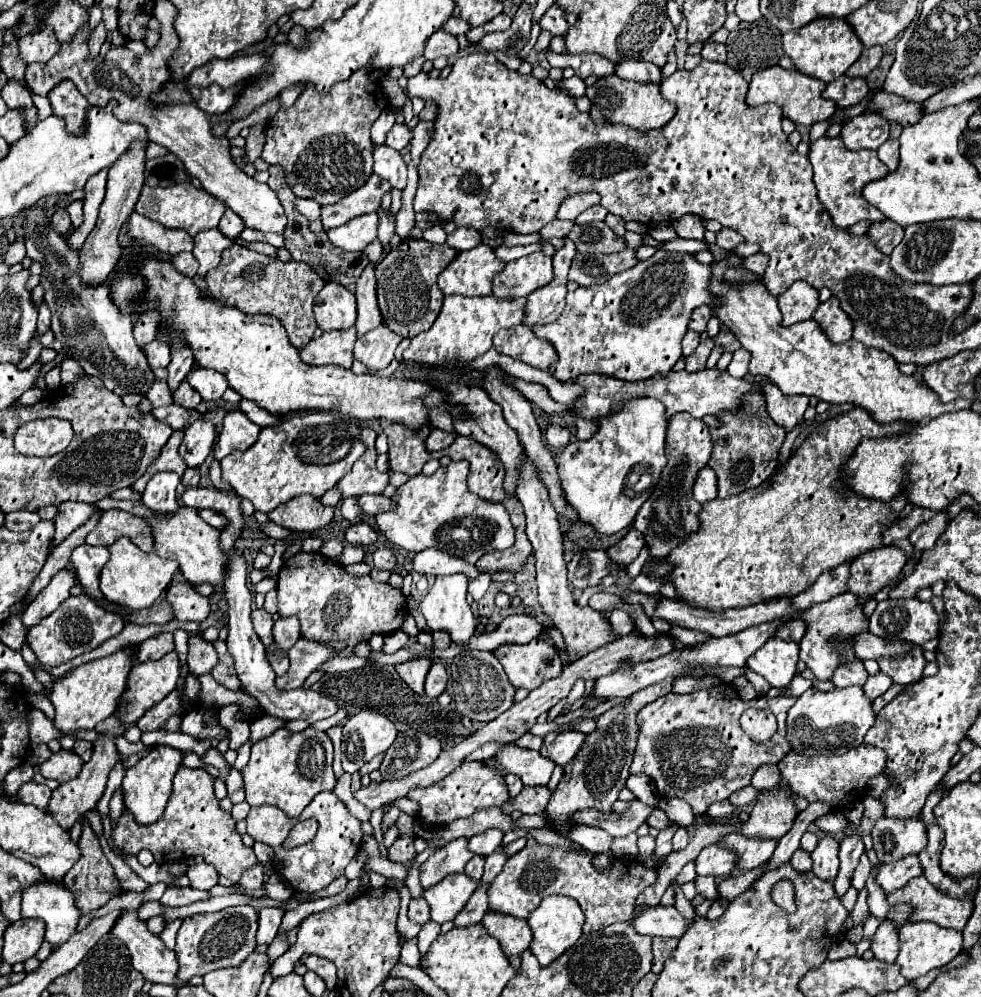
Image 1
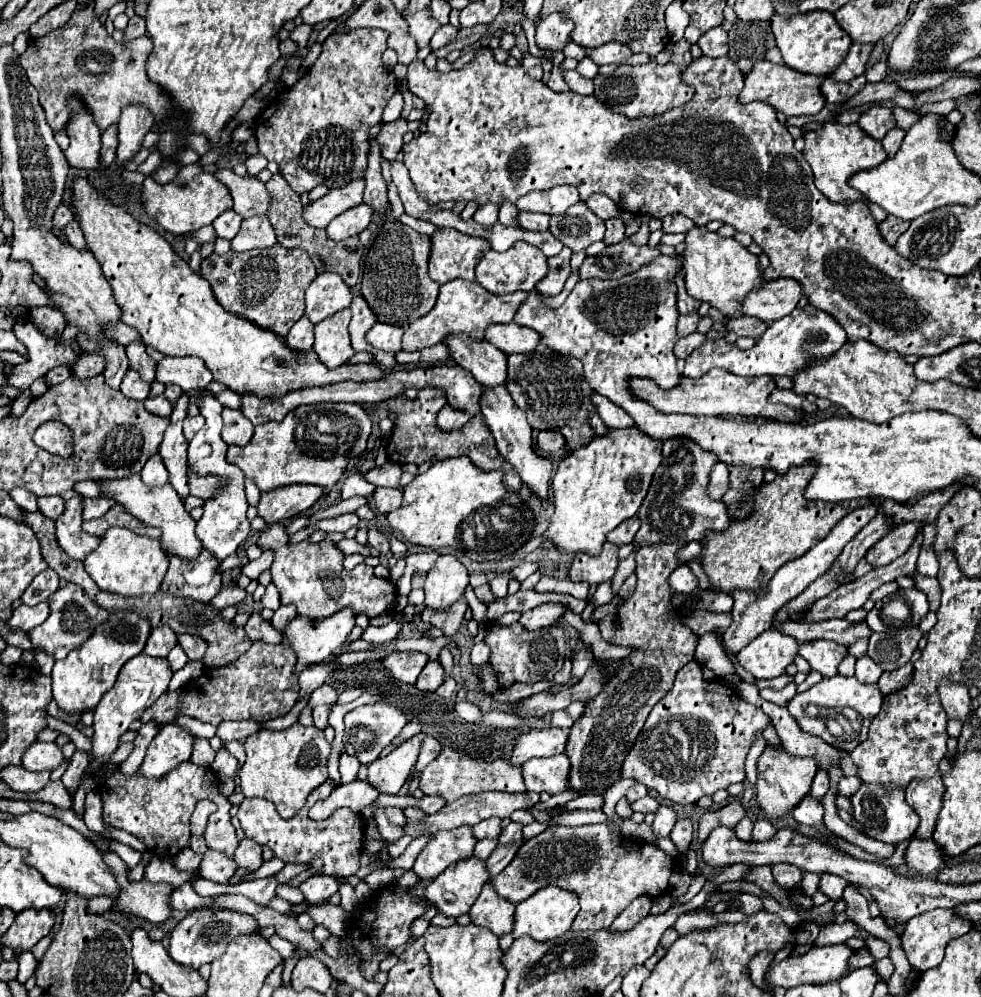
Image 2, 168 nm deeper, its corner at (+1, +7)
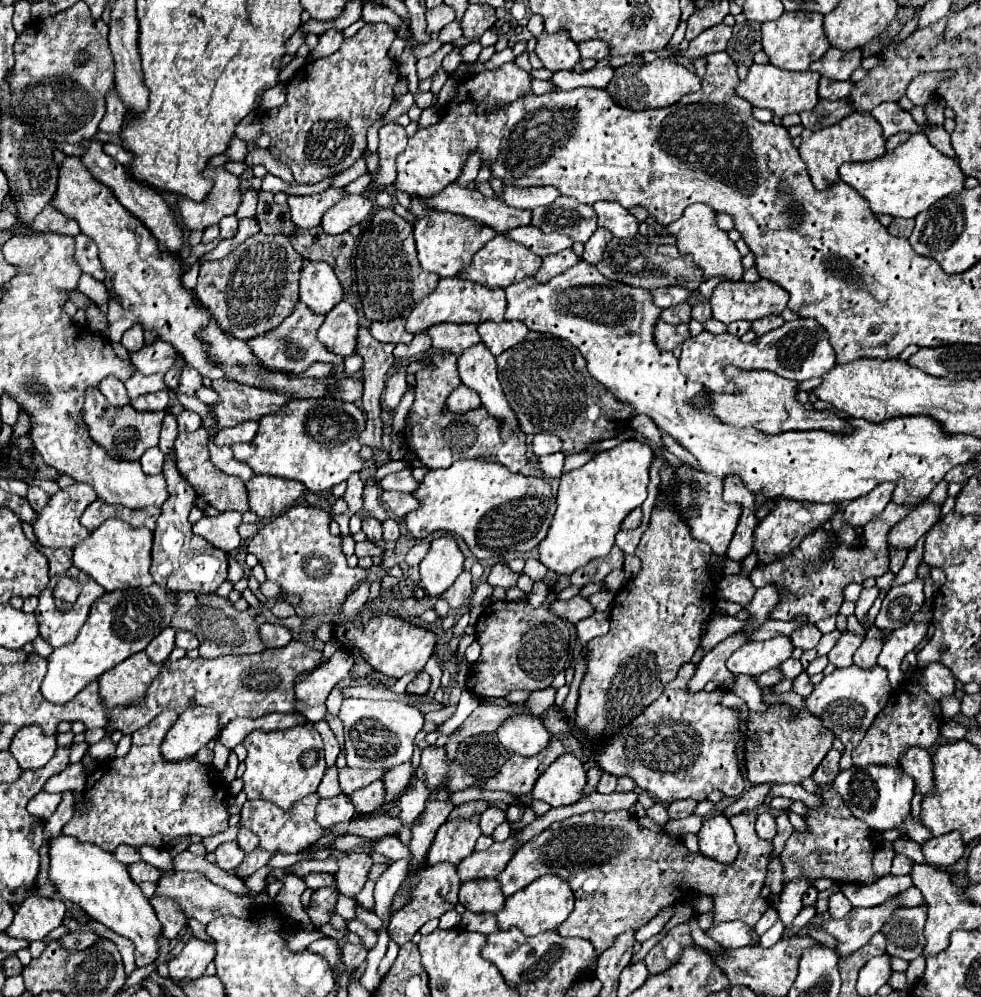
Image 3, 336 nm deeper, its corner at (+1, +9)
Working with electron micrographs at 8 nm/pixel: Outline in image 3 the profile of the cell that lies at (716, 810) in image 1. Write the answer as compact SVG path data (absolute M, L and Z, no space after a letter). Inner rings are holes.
M688 799L688 801L674 801L672 805L668 805L666 811L668 811L670 819L682 819L682 817L692 815L692 811L694 811L696 805L698 805L698 803L692 801L692 799Z

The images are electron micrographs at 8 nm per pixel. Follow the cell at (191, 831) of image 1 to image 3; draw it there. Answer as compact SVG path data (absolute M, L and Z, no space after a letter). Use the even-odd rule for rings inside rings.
M162 711L150 723L146 723L144 727L132 733L132 749L128 751L126 757L106 759L94 769L84 789L86 813L78 813L78 809L74 809L72 819L62 827L64 835L76 837L82 843L94 843L104 851L114 853L116 847L122 843L132 847L152 845L162 849L168 847L174 837L182 837L182 835L208 837L228 829L228 813L226 813L228 787L222 781L220 773L212 765L202 765L200 761L196 761L196 757L188 757L184 761L162 759L160 745L168 729L176 723L176 719L178 719L176 711Z

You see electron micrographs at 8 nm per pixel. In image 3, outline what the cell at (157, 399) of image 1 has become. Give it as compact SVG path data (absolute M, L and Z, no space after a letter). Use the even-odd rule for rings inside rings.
M138 323L134 327L130 327L122 337L122 345L128 351L138 351L144 345L144 329Z

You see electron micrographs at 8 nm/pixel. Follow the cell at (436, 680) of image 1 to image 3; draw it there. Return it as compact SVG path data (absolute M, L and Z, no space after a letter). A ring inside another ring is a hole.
M420 671L418 677L412 683L408 683L406 687L410 695L424 695L428 689L430 689L430 675L426 671Z

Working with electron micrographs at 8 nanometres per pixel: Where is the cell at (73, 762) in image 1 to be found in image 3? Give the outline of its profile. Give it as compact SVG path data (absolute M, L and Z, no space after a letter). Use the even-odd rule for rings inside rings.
M28 725L12 737L8 751L18 761L20 769L40 769L52 759L56 747L54 737L44 735L36 725Z

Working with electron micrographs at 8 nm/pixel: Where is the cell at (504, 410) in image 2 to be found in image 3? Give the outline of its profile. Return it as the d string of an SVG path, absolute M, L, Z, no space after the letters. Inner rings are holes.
M476 343L476 347L468 347L468 351L464 351L456 363L462 383L478 391L488 413L502 421L504 439L514 435L518 431L518 419L502 393L500 381L496 377L496 359L488 347L484 343Z

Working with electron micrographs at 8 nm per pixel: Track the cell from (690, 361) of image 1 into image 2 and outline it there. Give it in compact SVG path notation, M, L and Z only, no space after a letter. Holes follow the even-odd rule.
M692 333L692 335L688 335L688 337L682 337L676 345L674 345L674 355L678 357L678 359L686 359L702 341L706 341L706 335L704 333Z

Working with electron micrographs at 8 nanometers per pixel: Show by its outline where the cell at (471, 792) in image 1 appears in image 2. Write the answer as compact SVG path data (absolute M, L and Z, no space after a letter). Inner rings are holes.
M444 747L444 751L422 771L418 789L424 795L438 795L446 803L452 803L460 797L476 795L476 793L482 793L482 791L508 791L508 793L526 791L520 767L512 767L504 759L496 759L496 761L490 761L490 763L482 761L482 759L472 759L472 757L460 755L458 751L454 751L450 747Z

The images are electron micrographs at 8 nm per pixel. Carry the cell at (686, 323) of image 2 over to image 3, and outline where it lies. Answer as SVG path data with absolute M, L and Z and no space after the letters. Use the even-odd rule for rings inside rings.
M678 303L676 307L668 307L668 309L662 309L660 313L660 319L664 323L670 323L670 325L678 325L678 323L690 323L690 309L692 305L690 303Z

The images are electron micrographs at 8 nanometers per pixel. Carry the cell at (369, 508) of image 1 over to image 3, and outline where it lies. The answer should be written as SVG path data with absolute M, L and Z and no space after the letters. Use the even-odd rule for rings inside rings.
M384 491L382 493L382 503L394 519L404 519L410 511L418 509L418 499L414 495L398 493L398 491Z

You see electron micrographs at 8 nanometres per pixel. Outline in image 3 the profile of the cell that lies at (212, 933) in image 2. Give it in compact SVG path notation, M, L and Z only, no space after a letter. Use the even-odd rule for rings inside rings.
M190 939L182 953L174 957L168 963L170 979L172 981L184 981L184 979L200 979L208 967L208 963L214 959L214 943L204 943L200 939Z

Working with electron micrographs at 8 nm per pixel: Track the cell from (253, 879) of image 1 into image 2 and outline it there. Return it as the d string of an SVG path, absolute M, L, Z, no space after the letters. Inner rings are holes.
M250 839L240 841L234 861L238 867L248 869L248 871L256 871L262 865L262 847Z

